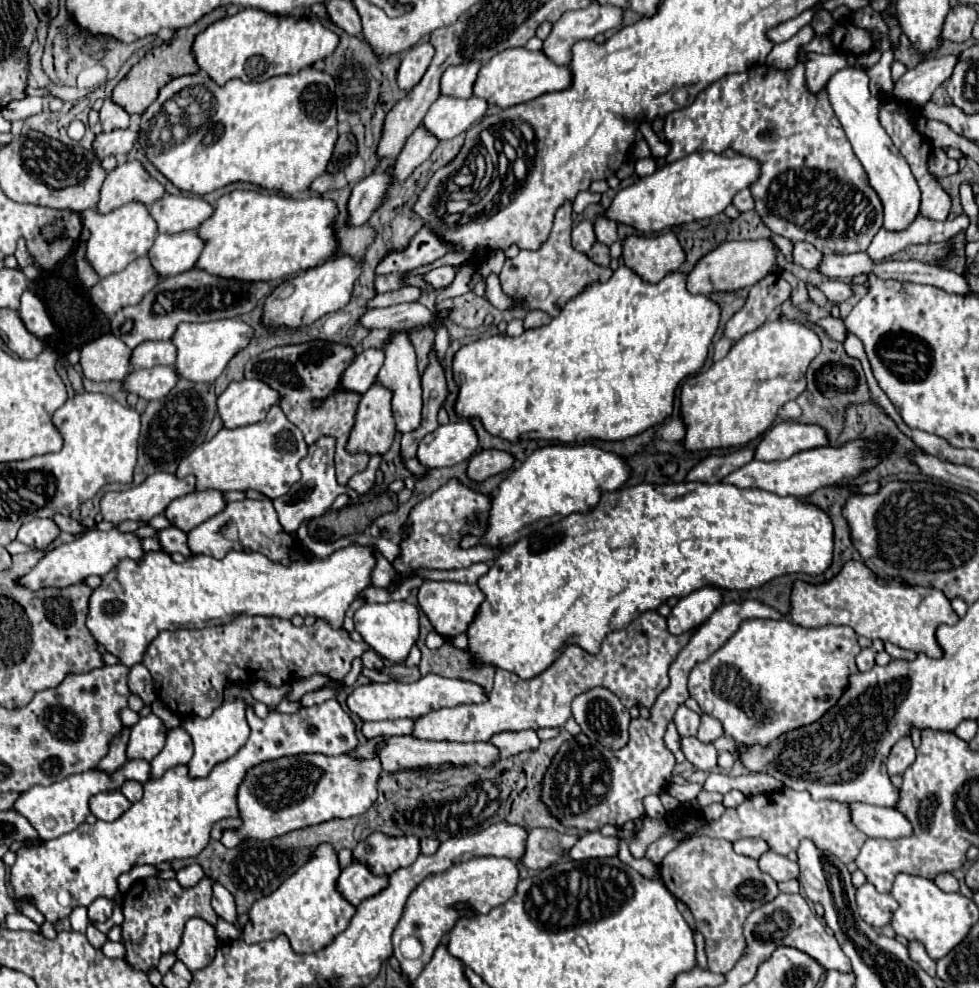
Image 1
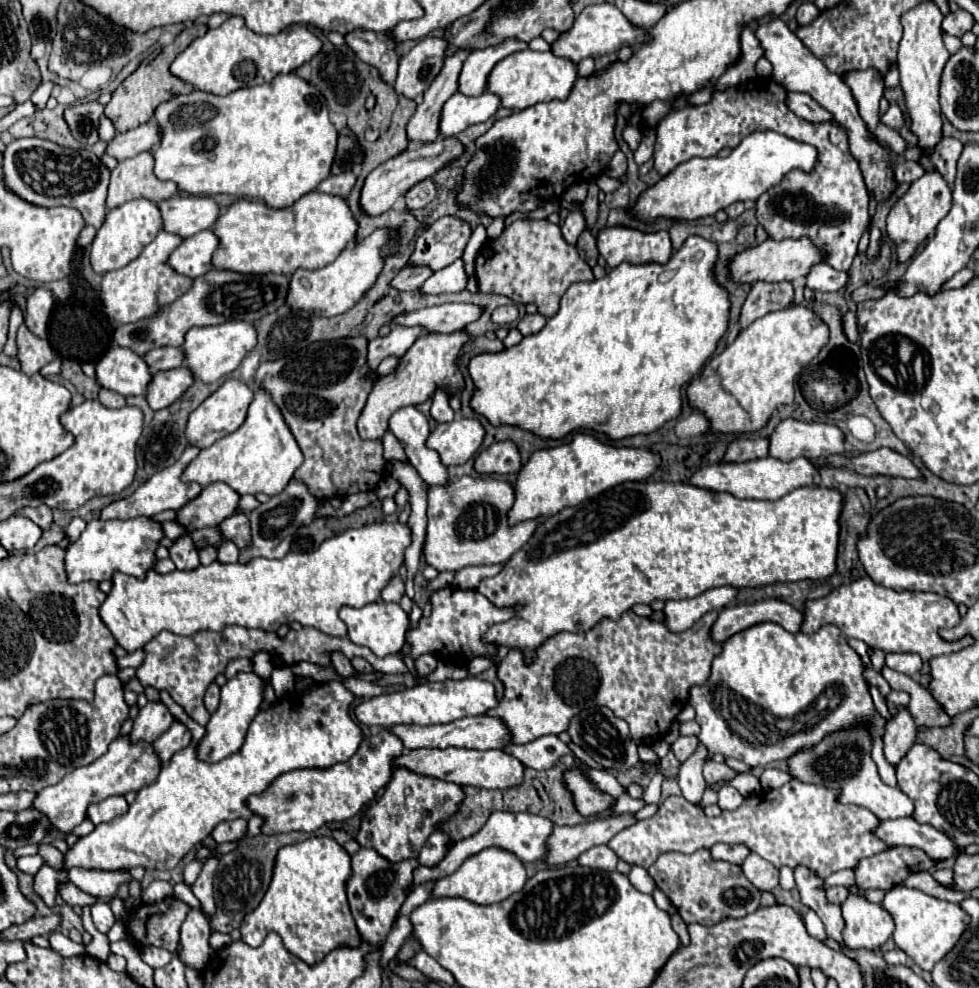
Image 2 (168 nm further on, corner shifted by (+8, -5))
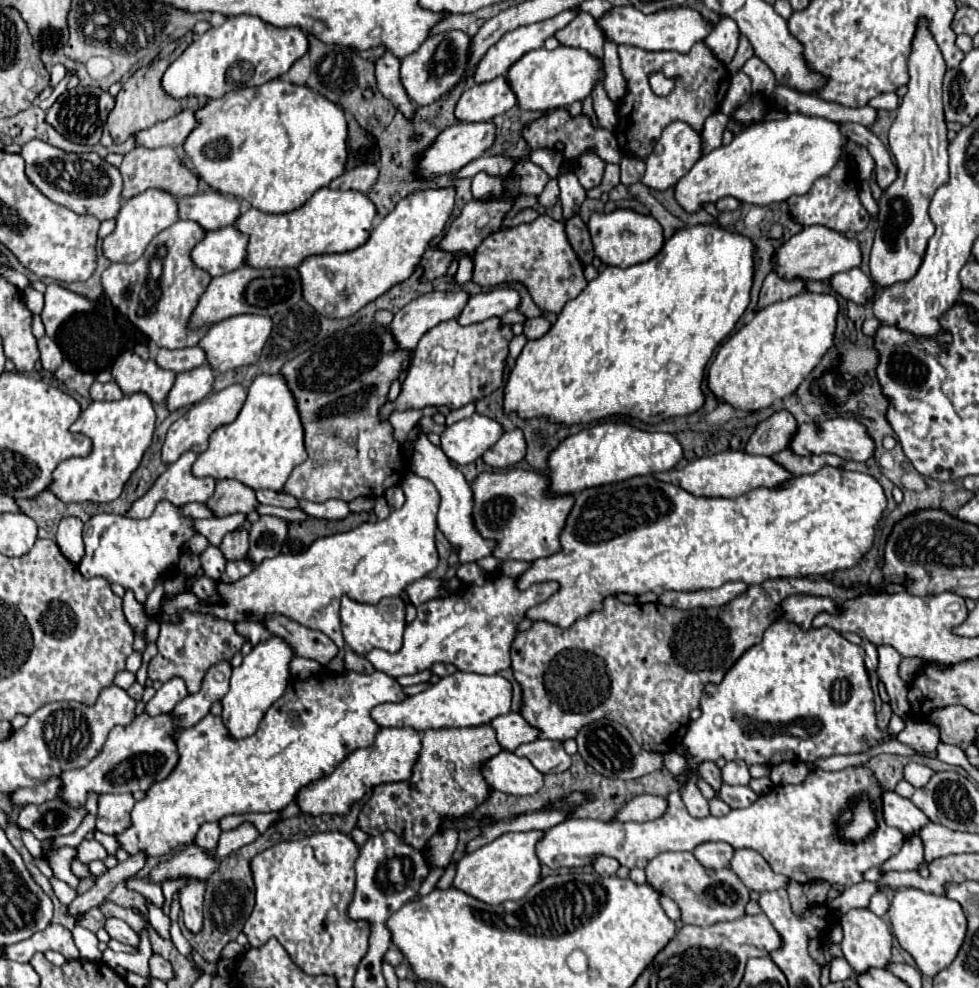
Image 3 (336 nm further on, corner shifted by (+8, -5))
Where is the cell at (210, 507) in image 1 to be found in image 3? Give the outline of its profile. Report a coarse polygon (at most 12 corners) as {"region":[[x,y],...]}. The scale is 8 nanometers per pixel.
{"region":[[234,479],[216,483],[206,503],[216,517],[250,513],[256,491]]}

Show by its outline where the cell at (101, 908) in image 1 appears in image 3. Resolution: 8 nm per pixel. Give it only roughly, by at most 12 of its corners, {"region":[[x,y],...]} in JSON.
{"region":[[108,917],[104,929],[112,939],[140,945],[140,935],[122,919]]}

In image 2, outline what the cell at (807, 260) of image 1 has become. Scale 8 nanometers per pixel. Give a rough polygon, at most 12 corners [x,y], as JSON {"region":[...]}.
{"region":[[816,263],[806,275],[812,291],[846,287],[848,273]]}

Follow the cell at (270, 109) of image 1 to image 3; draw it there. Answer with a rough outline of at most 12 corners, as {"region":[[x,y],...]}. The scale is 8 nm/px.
{"region":[[272,79],[208,101],[198,177],[290,213],[346,171],[344,109]]}

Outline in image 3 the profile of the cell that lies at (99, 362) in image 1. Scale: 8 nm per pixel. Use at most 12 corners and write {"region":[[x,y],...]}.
{"region":[[132,351],[116,359],[112,375],[124,393],[144,391],[166,401],[176,373]]}

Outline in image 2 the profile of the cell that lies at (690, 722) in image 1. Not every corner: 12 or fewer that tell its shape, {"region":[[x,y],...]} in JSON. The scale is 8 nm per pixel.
{"region":[[680,735],[672,743],[678,761],[686,761],[694,753],[698,739]]}

